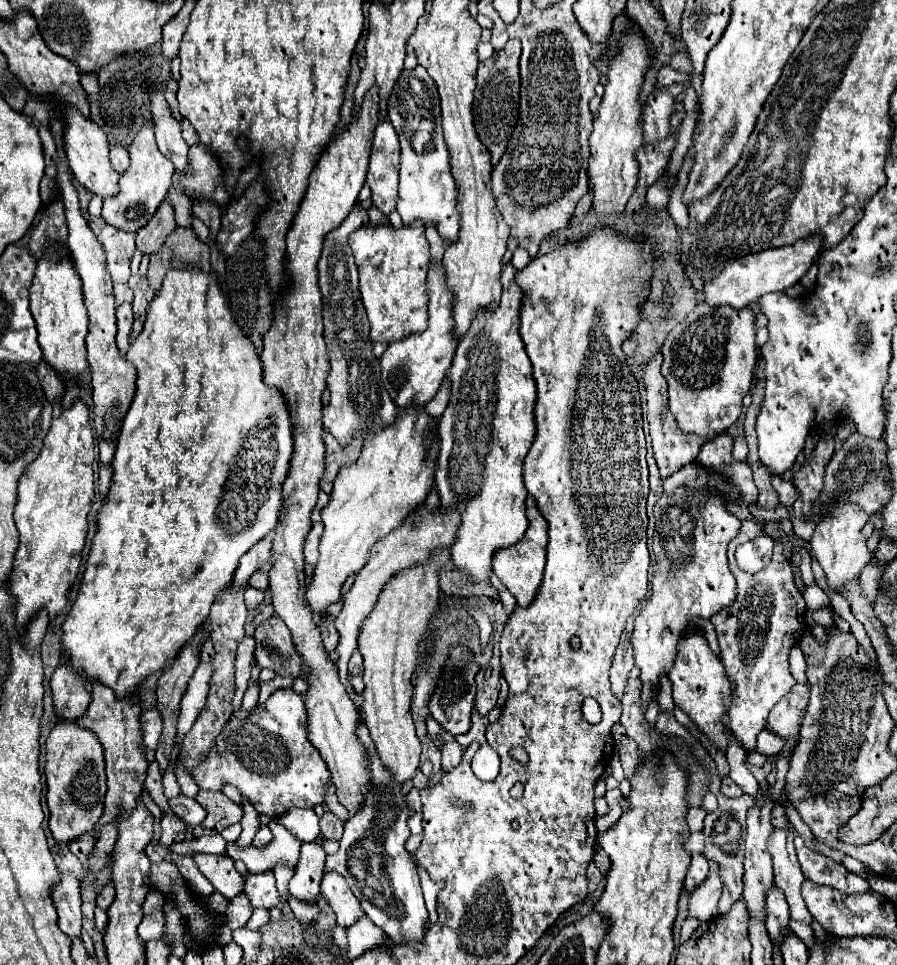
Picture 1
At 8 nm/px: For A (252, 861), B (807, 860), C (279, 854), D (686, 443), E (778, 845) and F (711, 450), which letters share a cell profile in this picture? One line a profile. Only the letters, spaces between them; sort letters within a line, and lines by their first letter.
A C
B
D
E
F

